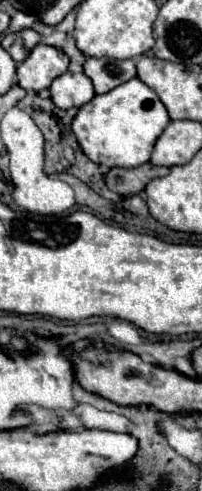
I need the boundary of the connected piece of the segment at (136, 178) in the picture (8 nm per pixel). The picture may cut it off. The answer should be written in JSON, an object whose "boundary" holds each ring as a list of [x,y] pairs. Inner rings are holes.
{"boundary":[[[144,163],[134,169],[110,169],[106,175],[106,185],[114,193],[122,197],[130,197],[140,193],[152,179],[168,175],[168,167],[156,167],[152,163]]]}

